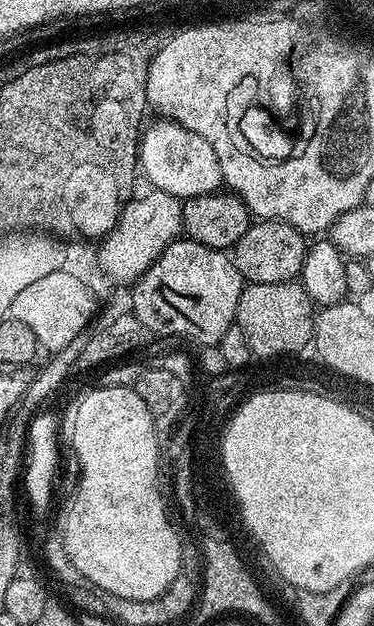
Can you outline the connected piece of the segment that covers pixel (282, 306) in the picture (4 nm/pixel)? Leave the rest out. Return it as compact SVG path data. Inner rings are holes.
M298 281L277 284L253 282L244 285L235 313L236 323L241 332L245 332L245 340L252 355L262 360L270 359L277 352L300 346L304 339L308 339L308 331L315 326L316 317L311 297Z

